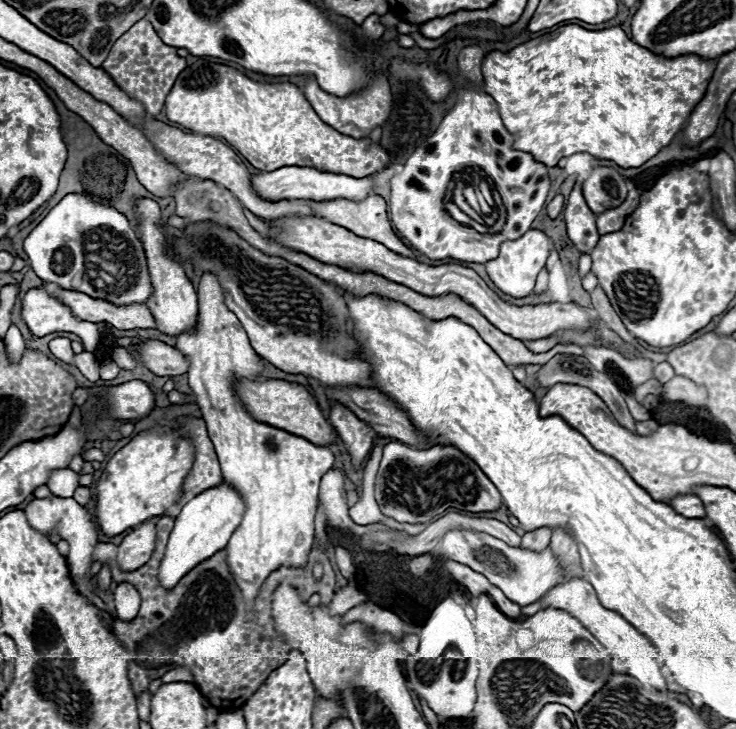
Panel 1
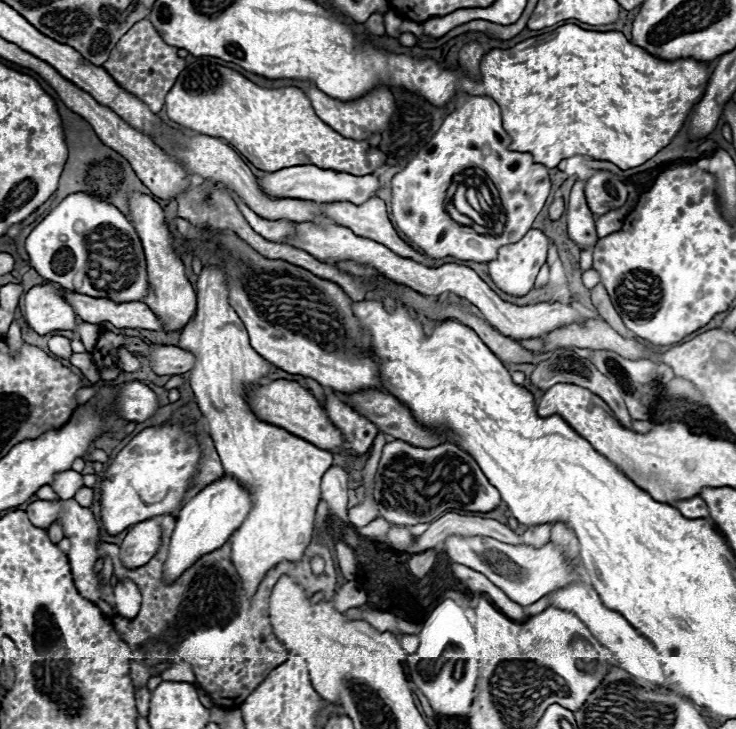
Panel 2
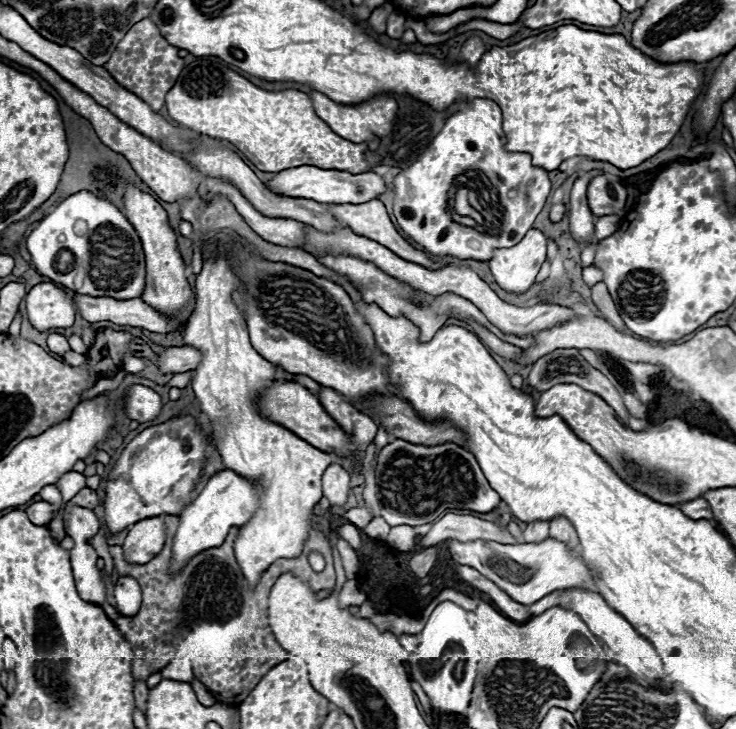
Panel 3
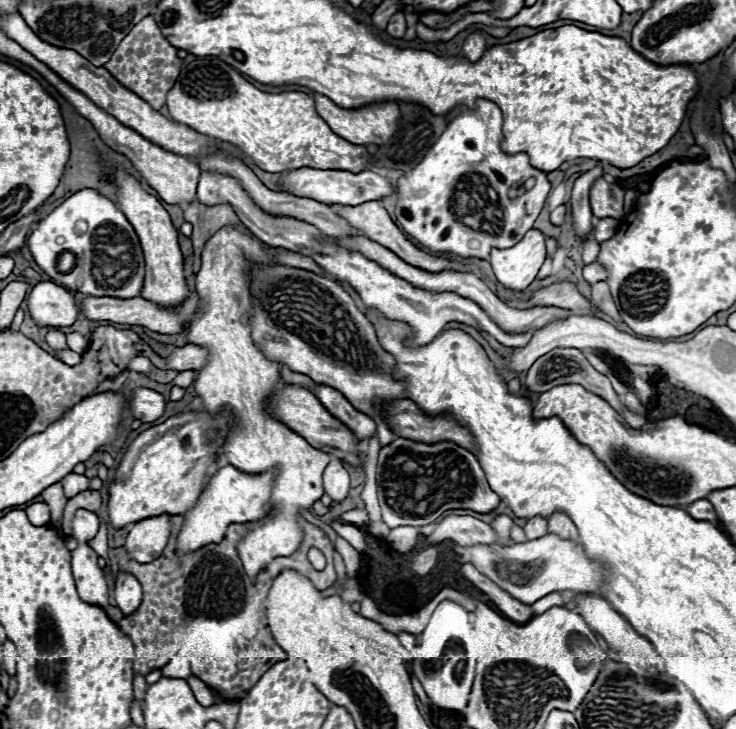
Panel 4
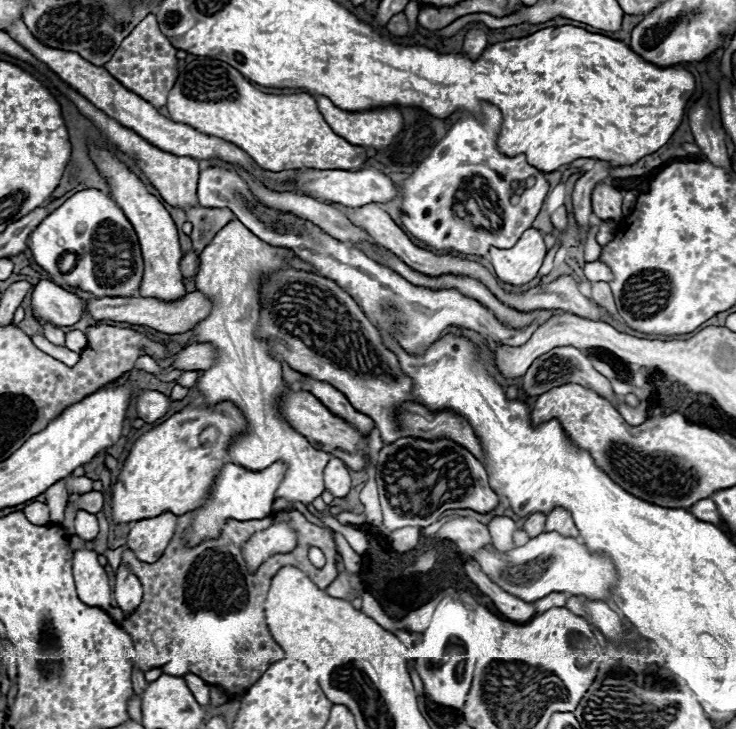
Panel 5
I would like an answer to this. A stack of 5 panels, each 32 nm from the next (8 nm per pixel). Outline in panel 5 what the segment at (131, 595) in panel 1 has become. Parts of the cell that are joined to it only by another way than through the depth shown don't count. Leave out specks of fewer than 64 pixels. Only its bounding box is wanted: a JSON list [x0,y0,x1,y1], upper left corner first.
[114,566,142,614]

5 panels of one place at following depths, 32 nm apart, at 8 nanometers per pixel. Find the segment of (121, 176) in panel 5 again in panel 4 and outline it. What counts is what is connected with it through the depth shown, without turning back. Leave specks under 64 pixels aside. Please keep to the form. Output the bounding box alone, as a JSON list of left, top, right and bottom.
[116,170,190,308]

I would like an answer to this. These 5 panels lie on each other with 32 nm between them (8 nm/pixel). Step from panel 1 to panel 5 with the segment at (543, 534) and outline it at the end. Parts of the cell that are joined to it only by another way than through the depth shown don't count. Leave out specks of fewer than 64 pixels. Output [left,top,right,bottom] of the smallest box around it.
[524,514,546,538]

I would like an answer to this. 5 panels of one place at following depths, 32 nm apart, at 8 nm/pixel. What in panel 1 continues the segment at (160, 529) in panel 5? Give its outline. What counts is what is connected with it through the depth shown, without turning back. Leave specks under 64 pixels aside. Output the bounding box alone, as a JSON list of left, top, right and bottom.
[116,522,156,572]

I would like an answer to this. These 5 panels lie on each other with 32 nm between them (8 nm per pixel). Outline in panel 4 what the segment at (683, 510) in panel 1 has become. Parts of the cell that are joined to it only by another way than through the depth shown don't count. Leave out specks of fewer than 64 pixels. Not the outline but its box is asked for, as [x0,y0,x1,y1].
[684,498,716,522]

